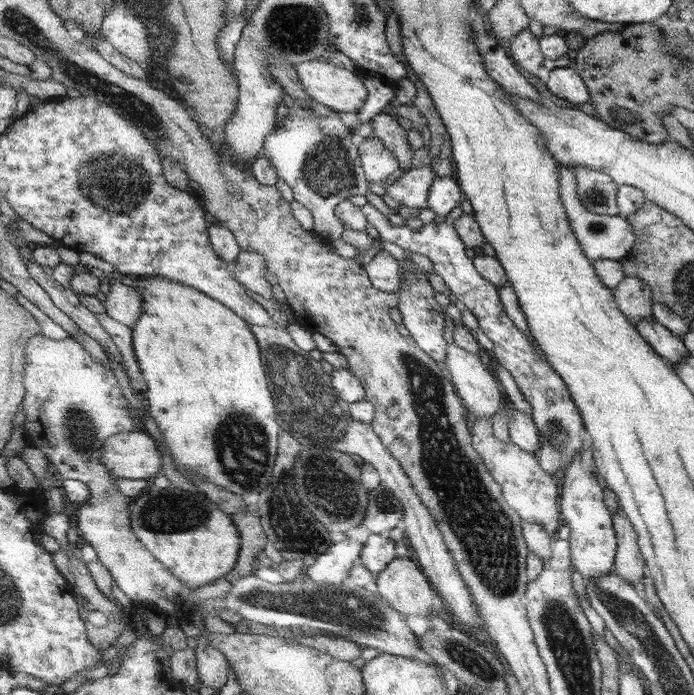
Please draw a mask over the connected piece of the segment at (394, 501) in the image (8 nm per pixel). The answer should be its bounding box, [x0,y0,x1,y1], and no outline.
[362,482,405,533]

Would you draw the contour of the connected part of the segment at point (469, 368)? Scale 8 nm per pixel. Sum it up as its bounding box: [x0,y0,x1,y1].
[444,342,506,418]

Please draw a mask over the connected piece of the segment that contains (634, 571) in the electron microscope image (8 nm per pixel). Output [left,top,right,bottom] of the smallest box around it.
[613,505,646,586]

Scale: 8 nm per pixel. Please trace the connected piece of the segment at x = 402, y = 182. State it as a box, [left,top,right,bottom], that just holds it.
[386,166,439,209]

